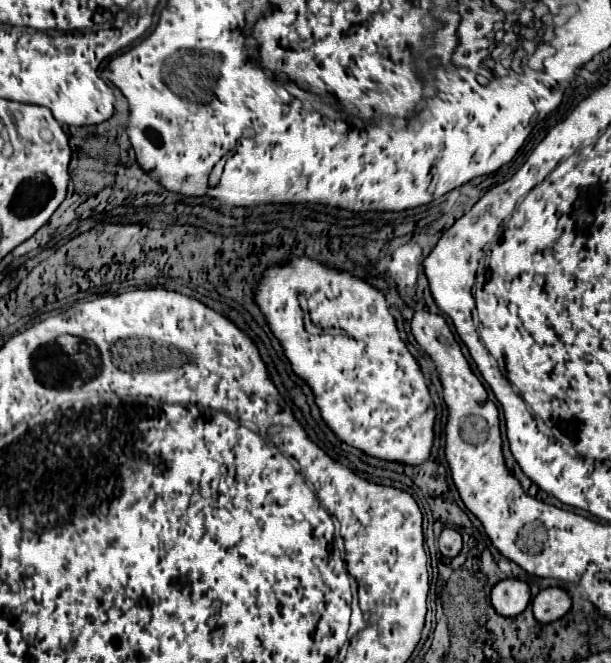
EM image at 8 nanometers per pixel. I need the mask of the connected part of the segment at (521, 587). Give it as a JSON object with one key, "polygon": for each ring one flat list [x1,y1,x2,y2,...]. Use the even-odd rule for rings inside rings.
{"polygon":[[506,578,506,580,500,580,492,588,490,598,492,598,492,604,496,606,498,614,516,616,530,604,532,592,530,592,530,586,524,580]]}

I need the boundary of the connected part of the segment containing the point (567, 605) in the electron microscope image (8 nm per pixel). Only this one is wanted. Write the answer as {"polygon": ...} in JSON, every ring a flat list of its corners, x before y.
{"polygon":[[558,586,542,590,532,604,532,610,538,622,554,622,562,618,570,608,572,608,570,594]]}

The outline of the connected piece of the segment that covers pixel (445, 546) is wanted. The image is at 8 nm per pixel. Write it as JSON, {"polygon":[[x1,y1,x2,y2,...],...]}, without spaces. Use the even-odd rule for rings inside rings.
{"polygon":[[444,528,438,538,438,550,442,552,442,556,448,556,448,558,458,556,462,550,462,536,452,528]]}

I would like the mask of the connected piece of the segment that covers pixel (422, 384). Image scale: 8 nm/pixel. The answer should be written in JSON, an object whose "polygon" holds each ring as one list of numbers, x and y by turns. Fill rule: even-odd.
{"polygon":[[298,256,274,264,264,272,260,286,254,290,254,302,264,314,272,334,280,342,294,374,310,386,322,420,336,434,338,440,362,450,372,458,408,466,420,466,430,458,436,422,434,402,420,362,410,354,406,340,400,336,396,320,390,312,390,304,380,288,368,284,364,278,352,272,326,266,324,262,314,258],[298,290,302,290,302,294,308,298,310,318,318,328,342,330,344,334,308,334,302,322]]}

